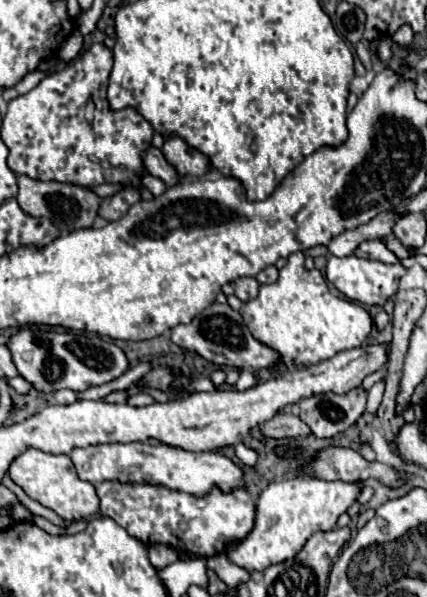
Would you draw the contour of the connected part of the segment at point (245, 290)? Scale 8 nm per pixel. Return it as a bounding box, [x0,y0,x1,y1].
[234,277,258,303]

